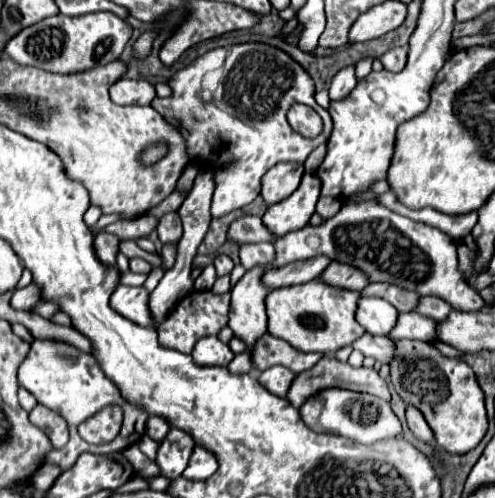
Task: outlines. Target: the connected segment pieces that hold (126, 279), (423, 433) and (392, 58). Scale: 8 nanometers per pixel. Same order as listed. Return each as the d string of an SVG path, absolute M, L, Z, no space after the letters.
M127 271L122 275L120 283L127 286L138 287L143 285L143 282L146 280L146 278L147 275L145 274Z
M406 405L406 421L408 421L408 427L410 427L410 431L414 433L416 439L420 439L424 443L432 443L434 441L434 435L430 431L424 415L418 409Z
M392 47L390 51L386 51L380 61L384 63L384 69L396 73L396 71L402 71L404 65L406 65L406 53L408 53L408 47Z

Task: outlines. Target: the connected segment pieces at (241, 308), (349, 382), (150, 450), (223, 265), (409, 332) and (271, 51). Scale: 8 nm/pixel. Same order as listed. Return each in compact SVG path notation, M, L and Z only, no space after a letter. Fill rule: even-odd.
M264 269L246 271L232 291L228 327L234 331L234 337L246 343L248 353L254 349L254 339L260 339L266 333L264 297L268 289L260 281L262 273Z
M322 357L310 371L304 371L304 373L298 373L294 377L294 383L290 385L290 391L288 391L288 399L294 407L300 407L310 395L318 393L320 389L326 389L326 387L342 387L342 389L350 389L350 391L358 391L358 393L370 393L370 395L376 395L380 399L386 399L390 401L390 389L386 385L386 381L376 373L376 369L368 369L368 367L352 367L348 363L340 363L336 357Z
M144 435L140 441L138 441L138 447L140 447L140 451L148 457L148 459L156 459L156 447L158 447L158 443L156 441L152 441L148 435Z
M218 255L214 259L214 267L216 267L216 273L222 277L222 275L228 275L232 271L234 263L232 263L232 259L228 255Z
M400 313L394 329L390 331L390 339L418 339L418 341L432 341L436 339L436 321L418 315L418 313Z
M236 43L236 45L210 49L204 55L196 57L184 69L176 71L168 81L168 85L172 87L172 95L164 99L154 97L150 105L160 115L164 115L164 119L170 125L178 127L180 135L184 137L186 153L190 161L196 159L196 163L200 163L202 167L214 167L216 189L212 195L212 217L222 217L234 209L252 203L260 193L260 179L270 167L282 161L304 163L310 151L314 151L314 147L328 143L330 139L332 119L328 109L320 107L314 99L316 95L314 79L286 51L272 47L268 43ZM292 103L308 103L322 117L324 129L316 139L302 137L288 125L286 113Z

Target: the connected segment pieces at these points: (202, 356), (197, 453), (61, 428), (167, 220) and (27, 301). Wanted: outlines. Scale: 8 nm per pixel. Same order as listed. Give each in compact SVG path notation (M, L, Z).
M210 335L206 339L200 339L194 345L192 357L194 357L194 361L198 365L224 365L226 367L232 361L234 353L216 335Z
M196 445L194 453L190 457L190 463L188 463L188 467L186 467L186 471L182 475L186 479L192 479L192 481L208 479L216 471L216 467L218 467L218 463L216 463L214 455L210 451L206 451L204 447Z
M36 405L30 411L30 421L48 435L52 447L60 449L68 443L68 427L66 427L66 421L62 419L62 415L50 411L48 407Z
M178 211L166 213L158 223L158 235L162 243L176 243L182 235L182 221L178 219Z
M32 283L28 287L16 289L12 295L12 301L10 301L10 305L14 309L24 309L24 311L30 311L36 303L40 303L40 289L34 287Z

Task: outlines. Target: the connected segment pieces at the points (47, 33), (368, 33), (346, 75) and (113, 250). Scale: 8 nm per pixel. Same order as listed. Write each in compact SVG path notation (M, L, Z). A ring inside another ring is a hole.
M88 13L80 17L54 15L20 31L6 43L4 51L20 65L30 65L60 75L72 75L116 61L130 37L132 27L114 13Z
M384 1L380 5L374 5L370 11L362 13L354 25L350 27L350 43L356 41L368 41L382 37L388 31L394 31L402 25L406 17L406 5L398 1Z
M346 65L344 69L340 69L330 85L330 99L338 101L344 99L356 85L356 75L354 75L354 65Z
M100 231L96 235L94 243L96 243L96 253L102 257L102 261L116 263L116 253L118 253L118 243L120 243L120 239L116 235Z

